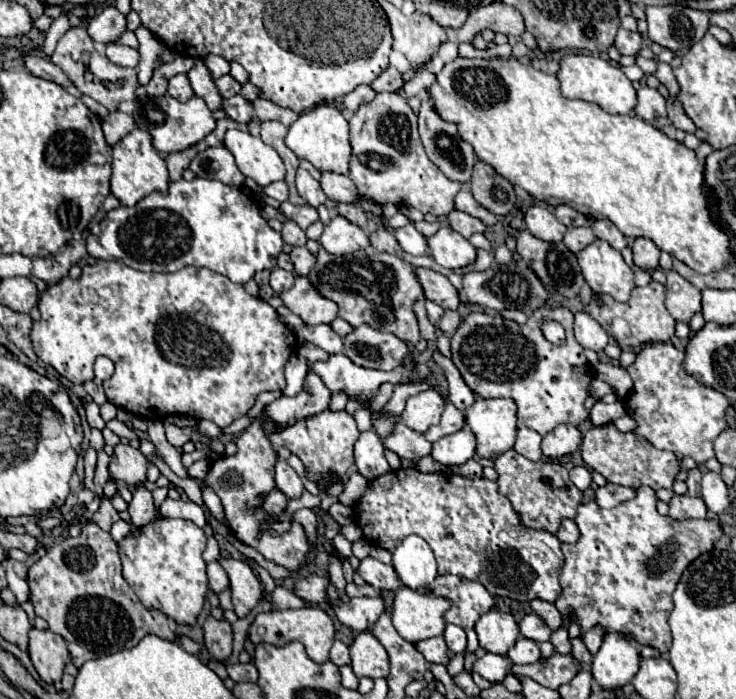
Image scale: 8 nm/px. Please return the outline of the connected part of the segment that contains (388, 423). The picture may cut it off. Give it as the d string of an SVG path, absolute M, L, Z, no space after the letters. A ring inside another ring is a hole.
M370 411L372 415L372 425L374 425L374 431L384 439L384 437L390 437L394 433L394 427L398 423L398 417L394 413L384 413L380 415L380 411Z

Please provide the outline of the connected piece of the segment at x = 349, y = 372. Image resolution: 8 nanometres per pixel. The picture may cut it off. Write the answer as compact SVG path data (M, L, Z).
M344 353L332 355L326 363L314 363L312 371L316 371L324 385L328 385L328 389L332 393L344 389L350 397L356 399L370 399L370 395L376 393L376 389L382 383L402 383L402 381L410 381L412 377L418 379L426 379L430 375L430 369L426 365L414 365L412 369L408 367L398 367L392 371L376 371L376 369L364 369L354 365Z

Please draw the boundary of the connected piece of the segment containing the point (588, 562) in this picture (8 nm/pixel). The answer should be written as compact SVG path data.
M640 487L632 501L614 509L602 509L596 501L586 501L578 507L574 521L580 527L580 541L562 545L562 595L554 605L562 611L564 619L572 607L576 621L582 625L582 633L600 623L606 631L632 635L640 645L656 647L668 657L672 641L668 629L668 615L674 609L672 593L680 573L720 539L718 521L676 521L672 517L662 517L656 511L656 495L650 487Z

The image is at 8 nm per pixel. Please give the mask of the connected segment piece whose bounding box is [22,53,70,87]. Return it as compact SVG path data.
M24 53L22 59L24 59L24 63L26 63L26 67L30 69L32 75L54 81L54 83L64 85L64 87L70 85L68 77L62 73L62 69L56 67L48 57L40 57L40 55L34 55L34 53Z

